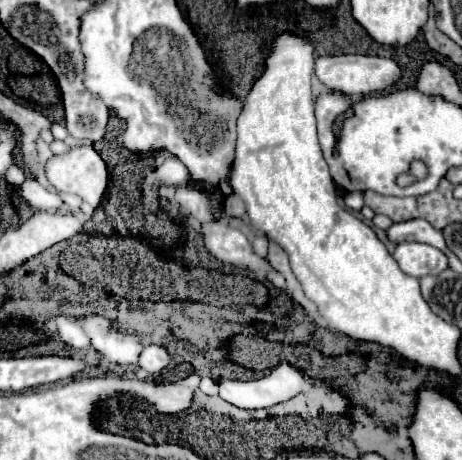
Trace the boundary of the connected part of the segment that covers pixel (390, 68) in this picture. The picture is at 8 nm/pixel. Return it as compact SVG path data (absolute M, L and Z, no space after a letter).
M319 56L315 60L315 76L333 92L369 96L395 86L401 80L401 70L393 60L379 56Z

